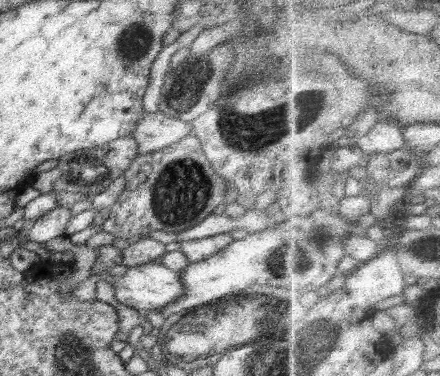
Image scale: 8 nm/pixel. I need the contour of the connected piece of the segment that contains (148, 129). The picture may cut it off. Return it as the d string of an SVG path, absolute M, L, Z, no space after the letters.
M158 110L156 113L145 111L132 136L136 140L138 154L147 154L183 140L190 133L189 122L168 117Z

